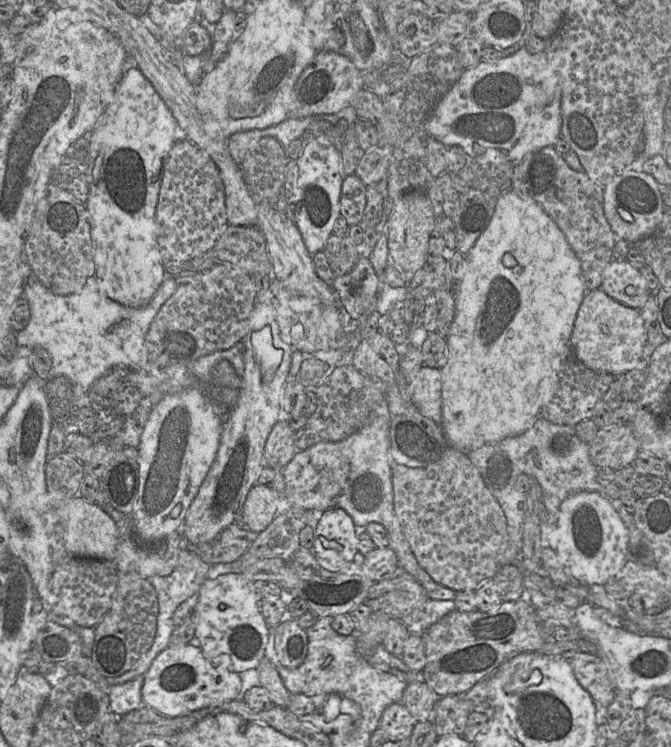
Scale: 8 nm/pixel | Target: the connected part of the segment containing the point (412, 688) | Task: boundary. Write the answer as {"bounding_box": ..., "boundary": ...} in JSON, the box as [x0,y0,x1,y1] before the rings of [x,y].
{"bounding_box":[402,680,438,722],"boundary":[[[416,680],[406,686],[402,703],[416,722],[426,722],[433,721],[438,698],[423,680]]]}

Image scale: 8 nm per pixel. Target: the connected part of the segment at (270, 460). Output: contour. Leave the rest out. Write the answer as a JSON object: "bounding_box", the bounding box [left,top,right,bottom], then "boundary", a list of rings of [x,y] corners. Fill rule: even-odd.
{"bounding_box":[264,419,295,470],"boundary":[[[285,419],[273,426],[264,447],[264,465],[282,470],[293,459],[295,432]]]}

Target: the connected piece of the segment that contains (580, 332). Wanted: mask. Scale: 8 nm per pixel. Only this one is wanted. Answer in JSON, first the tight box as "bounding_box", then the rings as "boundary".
{"bounding_box":[571,288,647,377],"boundary":[[[602,288],[586,292],[571,336],[571,348],[579,362],[595,372],[616,377],[639,364],[646,342],[647,334],[639,310],[617,302]]]}

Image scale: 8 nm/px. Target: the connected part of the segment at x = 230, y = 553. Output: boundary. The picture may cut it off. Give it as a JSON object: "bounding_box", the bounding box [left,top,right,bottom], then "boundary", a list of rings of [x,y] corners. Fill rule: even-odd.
{"bounding_box":[189,523,257,565],"boundary":[[[232,523],[214,540],[189,547],[211,565],[234,562],[248,550],[257,535]]]}

